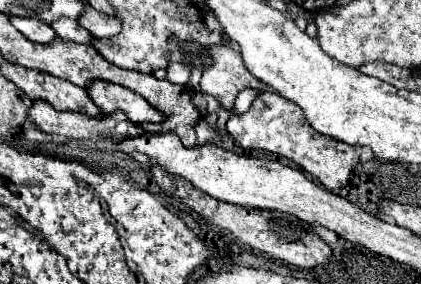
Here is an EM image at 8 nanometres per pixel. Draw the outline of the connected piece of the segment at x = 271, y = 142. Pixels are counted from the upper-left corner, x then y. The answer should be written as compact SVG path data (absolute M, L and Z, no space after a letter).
M265 91L259 99L255 99L249 111L239 115L231 113L227 121L227 129L229 135L243 149L265 149L281 157L287 157L295 161L303 171L315 175L329 191L337 191L349 183L351 167L359 163L359 155L361 155L361 147L353 147L333 137L317 133L311 125L305 123L303 111L297 107L297 103L291 103L281 95L269 91Z

